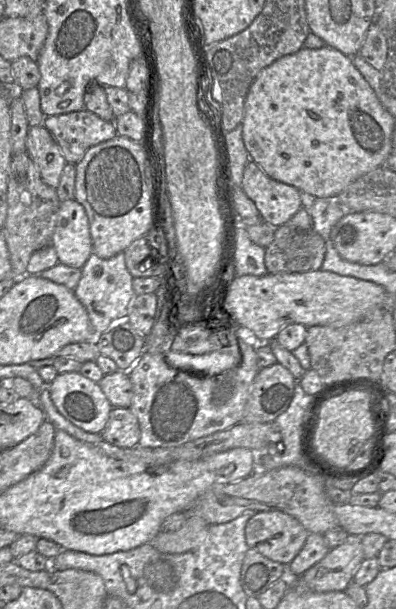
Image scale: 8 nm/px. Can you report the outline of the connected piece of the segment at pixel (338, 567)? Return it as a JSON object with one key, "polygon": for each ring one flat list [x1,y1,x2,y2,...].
{"polygon":[[348,536,347,541,326,554,297,581,314,592,346,591,353,577,365,559,361,536]]}

